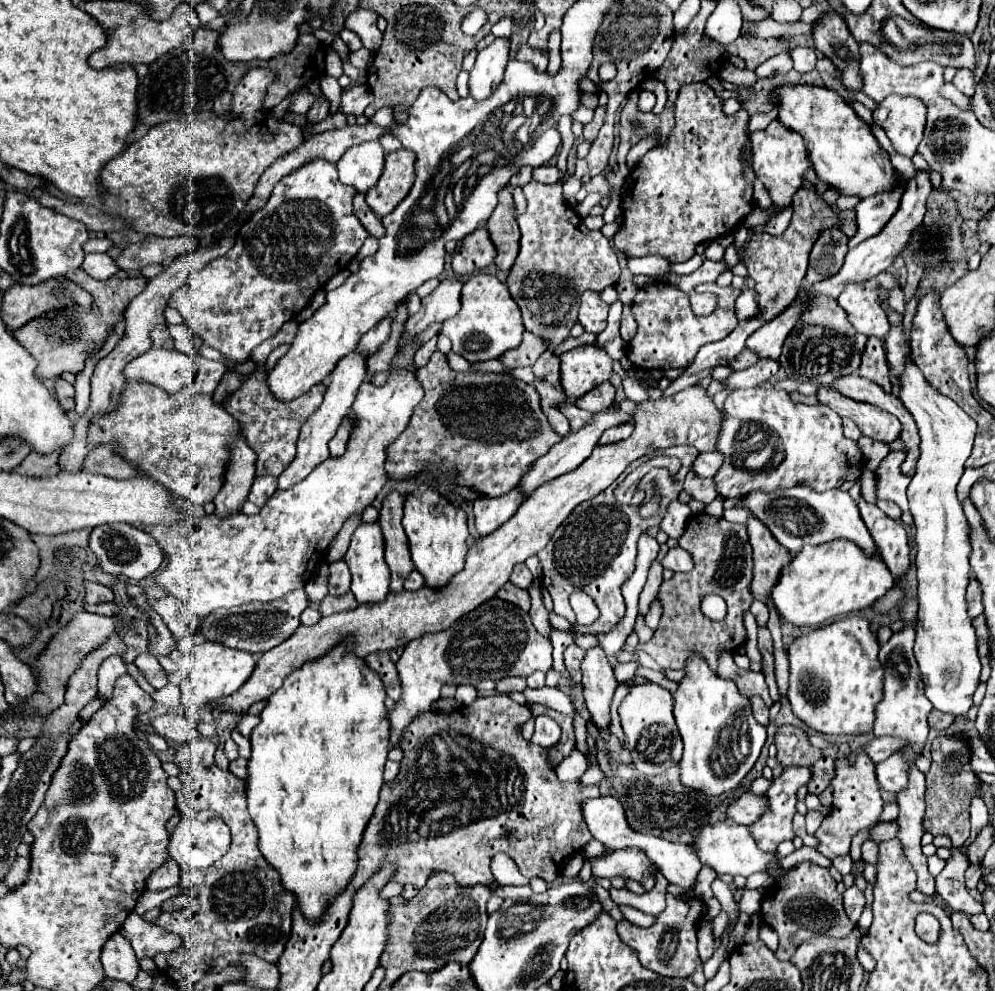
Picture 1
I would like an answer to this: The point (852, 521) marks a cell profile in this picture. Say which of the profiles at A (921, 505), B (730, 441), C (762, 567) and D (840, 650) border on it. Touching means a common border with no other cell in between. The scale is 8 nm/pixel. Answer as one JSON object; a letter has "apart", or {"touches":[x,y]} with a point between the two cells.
{"A":"apart","B":{"touches":[791,487]},"C":{"touches":[772,534]},"D":"apart"}

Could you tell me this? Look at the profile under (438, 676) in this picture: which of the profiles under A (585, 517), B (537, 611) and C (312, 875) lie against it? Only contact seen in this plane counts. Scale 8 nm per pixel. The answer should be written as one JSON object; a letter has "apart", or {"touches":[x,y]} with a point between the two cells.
{"A":{"touches":[552,652]},"B":{"touches":[535,627]},"C":{"touches":[388,726]}}

